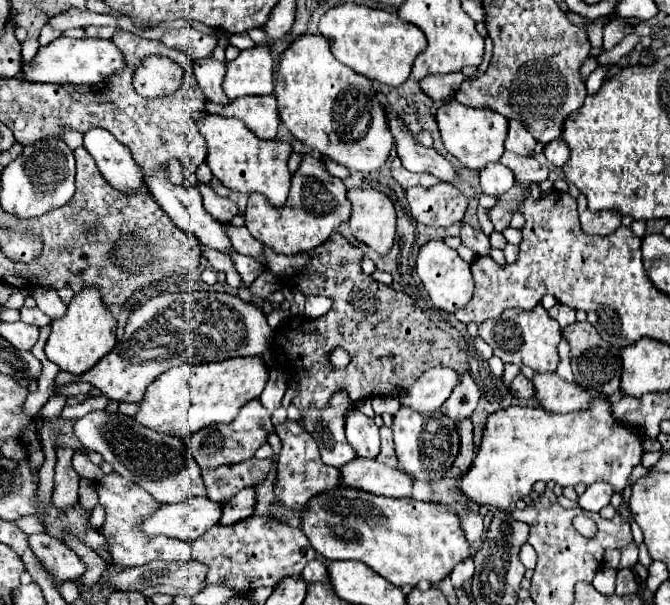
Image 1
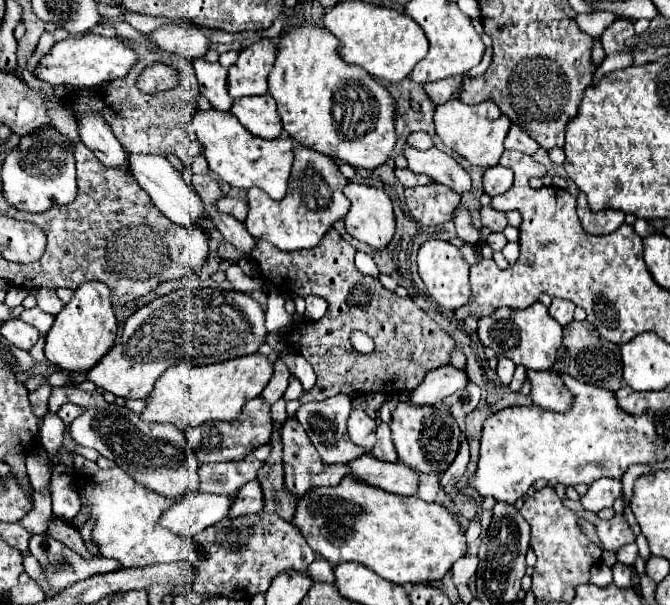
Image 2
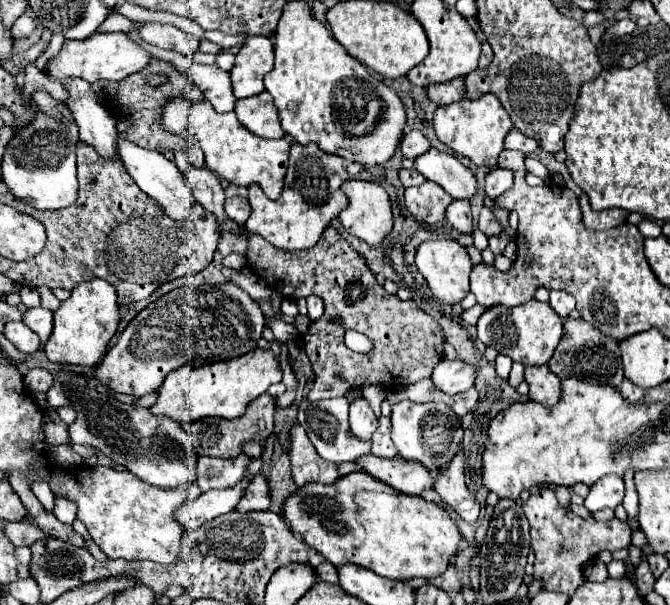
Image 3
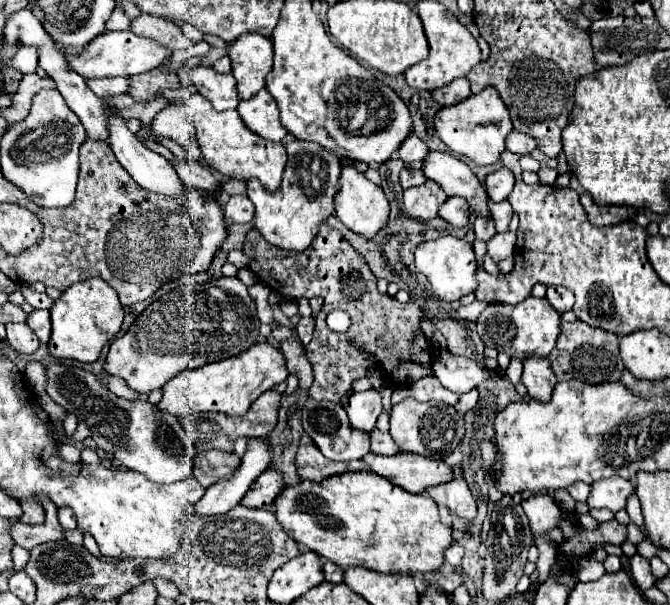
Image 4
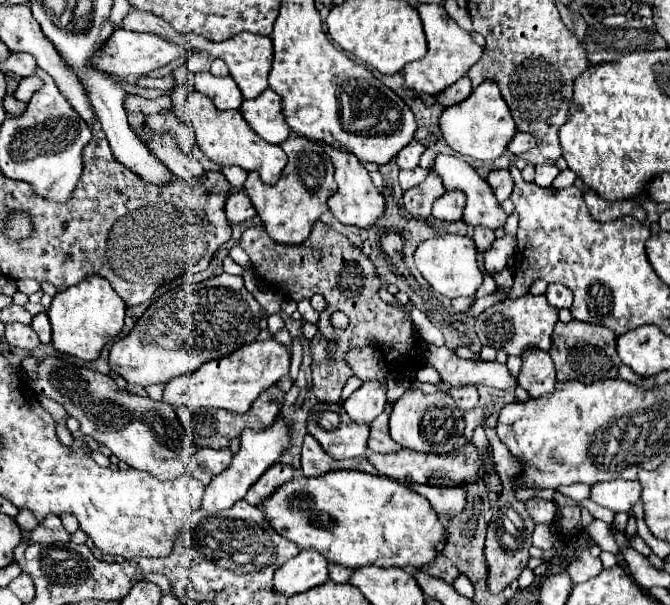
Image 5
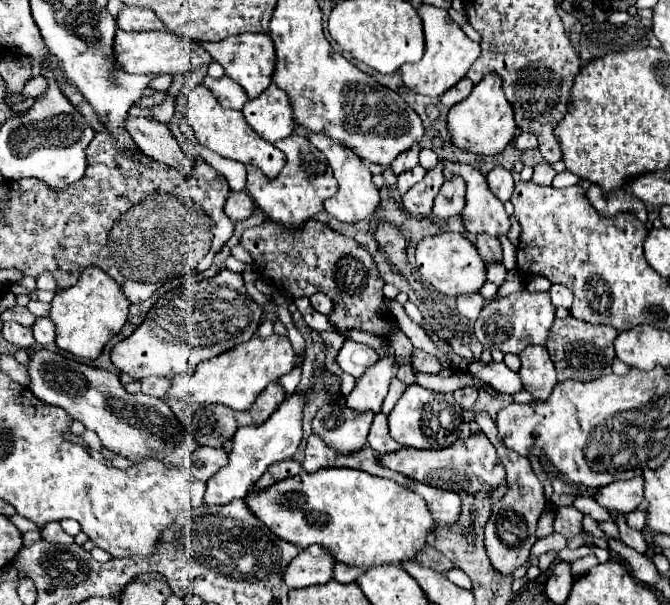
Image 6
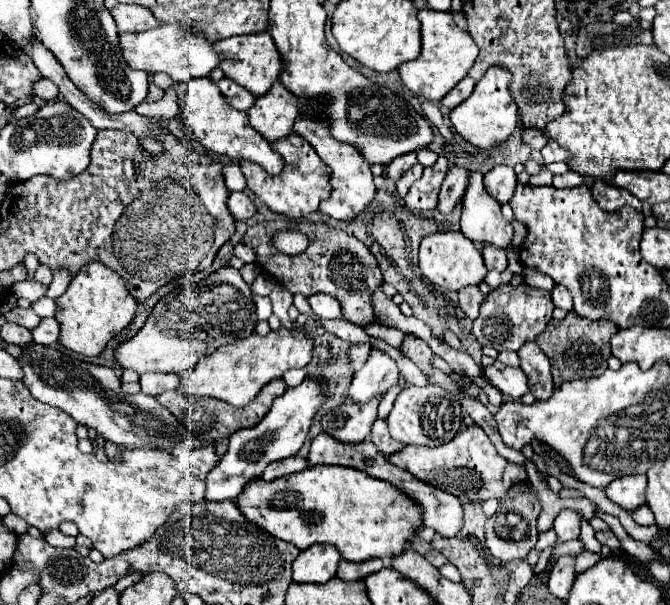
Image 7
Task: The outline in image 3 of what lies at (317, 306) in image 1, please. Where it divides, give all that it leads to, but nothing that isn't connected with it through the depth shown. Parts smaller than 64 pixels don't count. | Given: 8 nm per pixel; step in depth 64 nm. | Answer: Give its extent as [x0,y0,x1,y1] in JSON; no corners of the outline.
[306,296,324,320]

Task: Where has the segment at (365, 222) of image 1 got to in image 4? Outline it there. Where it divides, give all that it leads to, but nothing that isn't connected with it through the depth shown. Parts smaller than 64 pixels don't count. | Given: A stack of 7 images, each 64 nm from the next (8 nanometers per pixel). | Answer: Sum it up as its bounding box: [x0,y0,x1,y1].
[334,160,390,238]

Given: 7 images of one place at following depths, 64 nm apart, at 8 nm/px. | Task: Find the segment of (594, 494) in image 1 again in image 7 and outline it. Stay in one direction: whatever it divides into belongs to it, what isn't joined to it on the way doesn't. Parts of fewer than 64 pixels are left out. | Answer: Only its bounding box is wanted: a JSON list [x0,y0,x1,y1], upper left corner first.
[606,474,646,512]

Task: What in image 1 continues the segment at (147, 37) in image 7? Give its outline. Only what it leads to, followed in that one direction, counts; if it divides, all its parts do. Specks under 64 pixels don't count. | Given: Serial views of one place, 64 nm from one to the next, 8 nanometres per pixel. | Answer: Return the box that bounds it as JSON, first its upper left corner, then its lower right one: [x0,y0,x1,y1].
[22,38,126,84]

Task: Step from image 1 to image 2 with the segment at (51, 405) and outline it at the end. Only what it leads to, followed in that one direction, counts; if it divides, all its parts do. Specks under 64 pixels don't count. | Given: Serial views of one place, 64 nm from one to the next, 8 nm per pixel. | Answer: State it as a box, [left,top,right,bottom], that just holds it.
[48,382,198,498]

